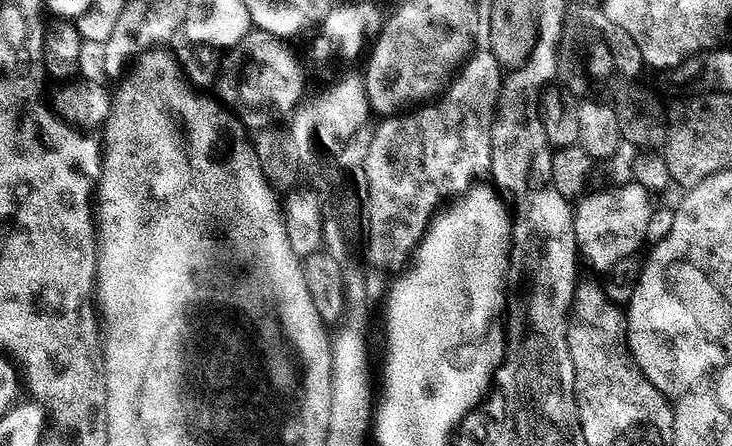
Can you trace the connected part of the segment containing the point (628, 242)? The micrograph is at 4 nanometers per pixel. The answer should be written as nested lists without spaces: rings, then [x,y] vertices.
[[[635,182],[620,187],[605,187],[601,192],[589,191],[575,201],[572,221],[583,263],[585,260],[590,267],[608,274],[615,264],[622,262],[622,258],[639,253],[640,244],[645,243],[646,222],[650,222],[654,201],[650,193]]]

